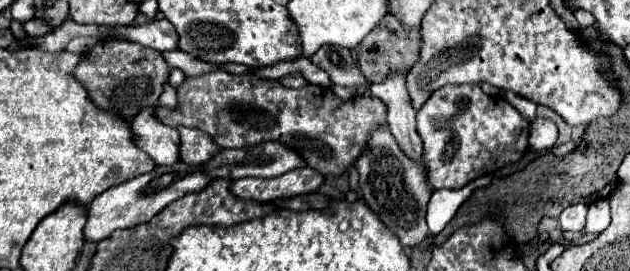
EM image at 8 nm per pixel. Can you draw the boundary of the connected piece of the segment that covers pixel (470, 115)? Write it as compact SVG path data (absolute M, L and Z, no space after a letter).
M444 85L436 89L436 93L432 93L418 111L416 123L424 147L424 165L428 165L428 183L432 185L432 189L462 189L470 181L488 175L510 161L518 161L520 151L522 155L526 151L530 127L506 99L490 97L478 85Z

